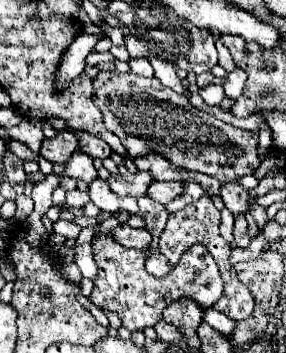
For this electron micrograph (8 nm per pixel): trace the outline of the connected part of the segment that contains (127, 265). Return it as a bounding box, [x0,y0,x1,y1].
[90,232,224,332]

